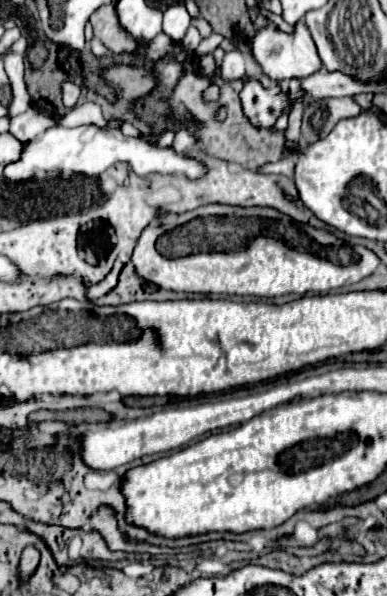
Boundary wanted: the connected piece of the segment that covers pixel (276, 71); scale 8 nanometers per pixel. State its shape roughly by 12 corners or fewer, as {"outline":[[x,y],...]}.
{"outline":[[303,22],[293,34],[273,24],[251,48],[275,82],[307,78],[321,58]]}

